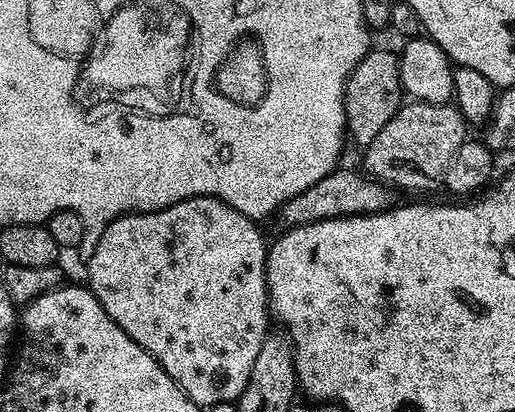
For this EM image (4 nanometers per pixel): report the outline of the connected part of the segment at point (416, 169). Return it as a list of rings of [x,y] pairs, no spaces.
[[[405,102],[394,117],[382,125],[382,133],[378,133],[378,137],[363,148],[363,170],[373,179],[401,192],[432,191],[443,184],[446,168],[454,158],[458,145],[462,145],[466,138],[464,130],[464,117],[454,105]]]

